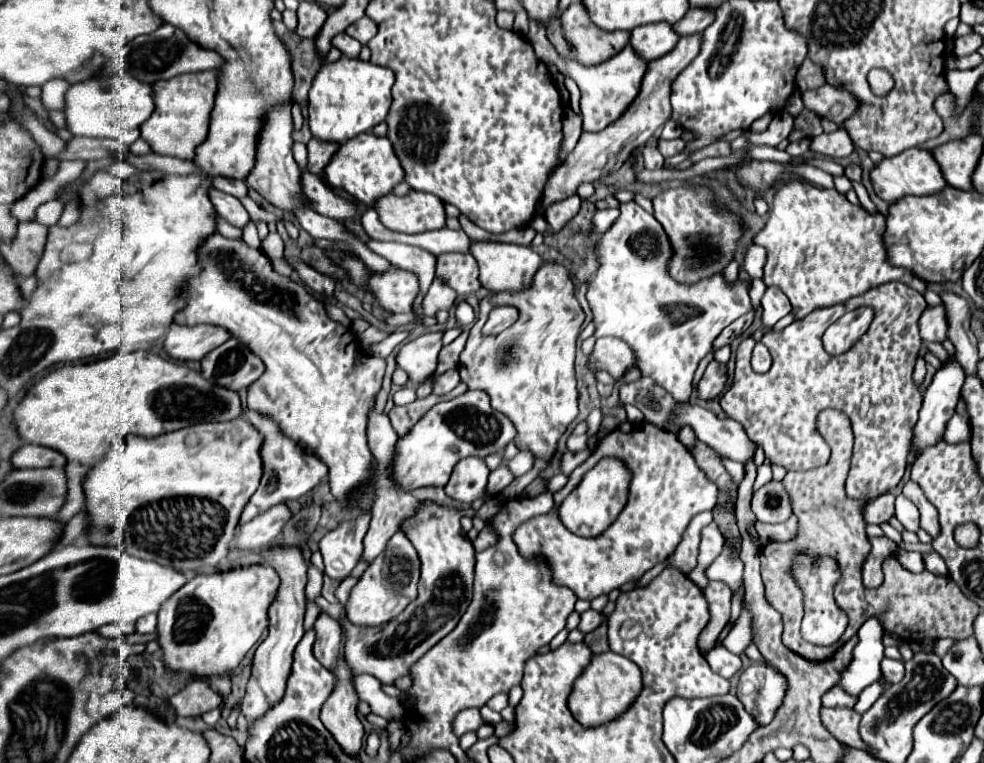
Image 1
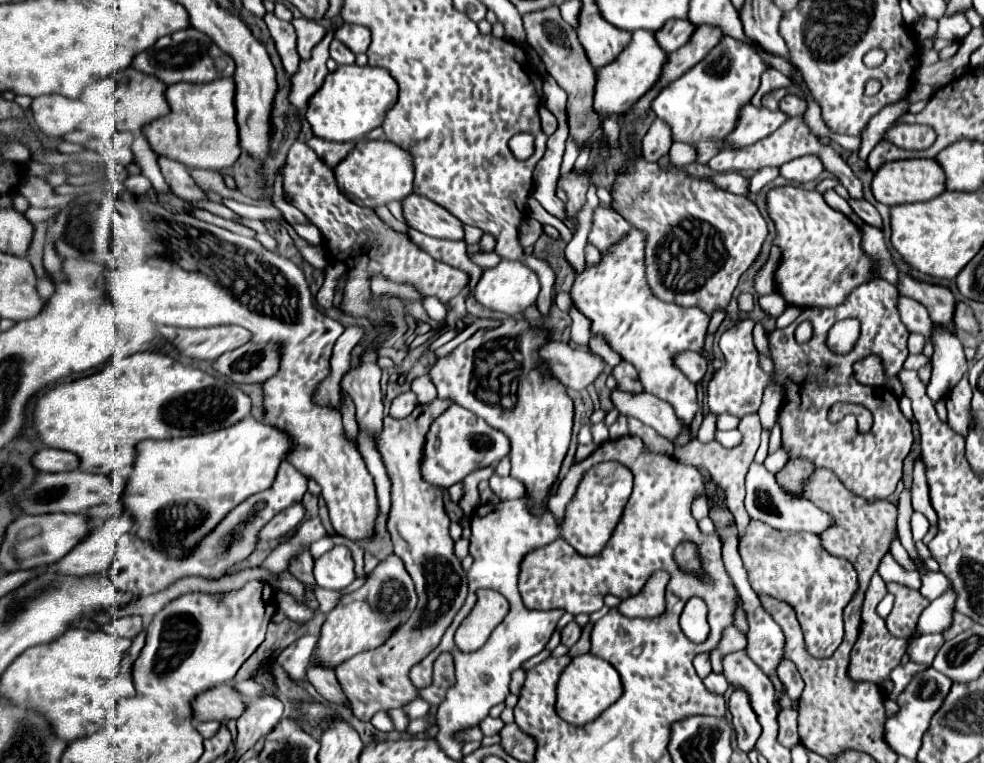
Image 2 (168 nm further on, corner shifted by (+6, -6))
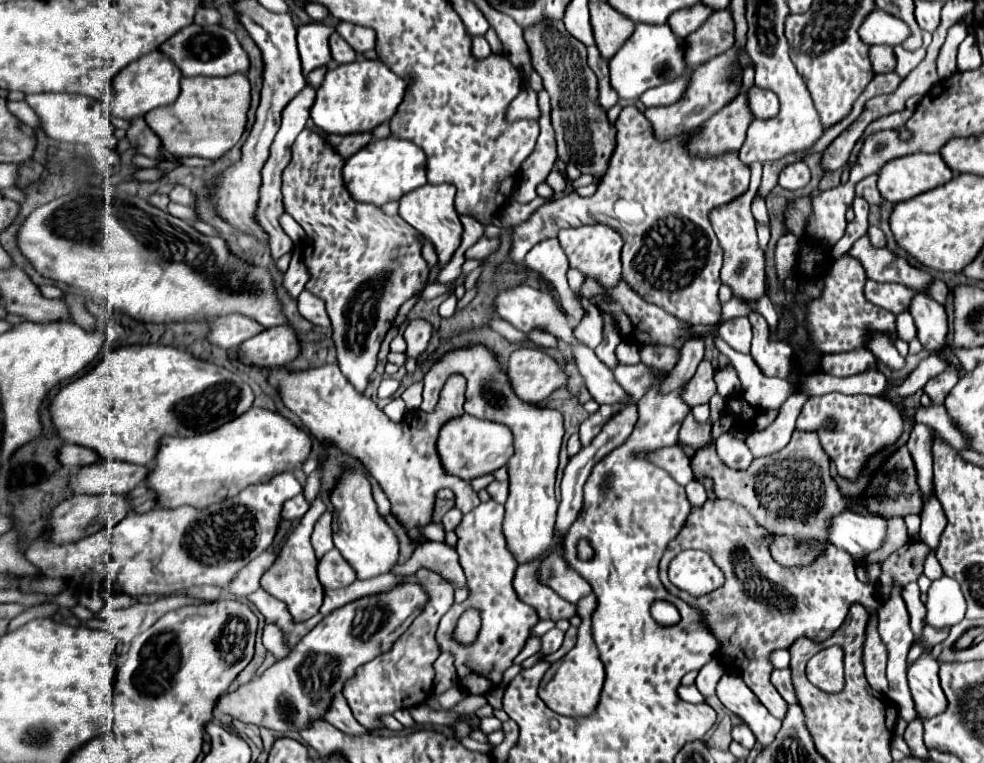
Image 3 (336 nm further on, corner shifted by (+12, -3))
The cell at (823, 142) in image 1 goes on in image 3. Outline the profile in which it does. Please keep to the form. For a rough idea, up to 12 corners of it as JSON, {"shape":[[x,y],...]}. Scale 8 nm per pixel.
{"shape":[[804,161],[786,165],[778,185],[790,191],[810,183]]}

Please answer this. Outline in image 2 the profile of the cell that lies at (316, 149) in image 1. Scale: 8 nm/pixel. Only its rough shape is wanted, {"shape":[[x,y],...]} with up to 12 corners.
{"shape":[[308,140],[308,146],[328,166],[338,166],[354,142]]}

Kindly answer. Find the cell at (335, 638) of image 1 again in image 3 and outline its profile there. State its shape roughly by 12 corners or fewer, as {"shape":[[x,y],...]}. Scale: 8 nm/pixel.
{"shape":[[336,695],[324,719],[350,735],[366,733],[346,705],[344,695]]}

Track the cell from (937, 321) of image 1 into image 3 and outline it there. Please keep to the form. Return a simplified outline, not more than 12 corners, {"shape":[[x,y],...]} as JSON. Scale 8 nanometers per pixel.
{"shape":[[868,281],[864,293],[894,315],[908,311],[914,293],[898,283]]}

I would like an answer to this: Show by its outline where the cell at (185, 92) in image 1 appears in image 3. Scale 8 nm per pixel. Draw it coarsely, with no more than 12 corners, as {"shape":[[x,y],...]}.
{"shape":[[184,77],[144,119],[170,155],[220,159],[240,141],[250,83]]}

